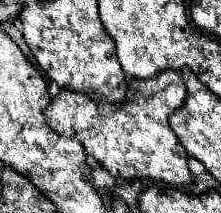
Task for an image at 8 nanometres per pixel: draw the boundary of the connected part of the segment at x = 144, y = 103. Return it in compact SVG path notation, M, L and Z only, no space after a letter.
M162 71L154 79L132 79L126 101L116 105L94 103L86 95L64 89L46 109L46 123L56 133L82 141L86 153L100 161L116 179L154 179L188 187L194 183L188 169L188 155L168 123L170 115L186 103L186 95L186 85L176 71Z

